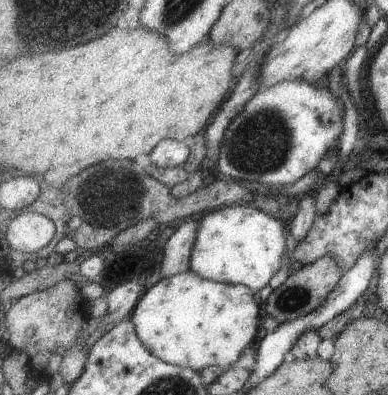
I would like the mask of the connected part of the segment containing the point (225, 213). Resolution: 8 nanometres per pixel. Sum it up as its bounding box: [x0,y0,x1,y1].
[191,205,288,290]

